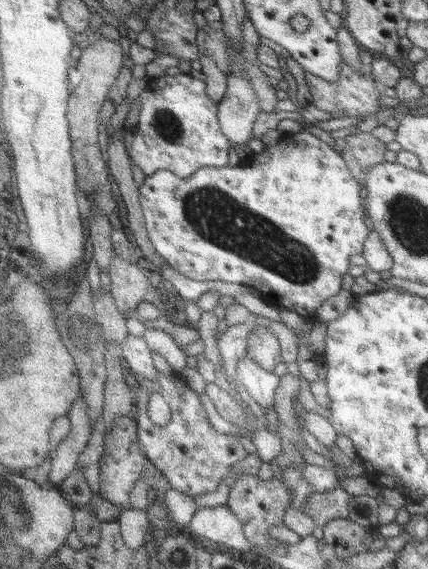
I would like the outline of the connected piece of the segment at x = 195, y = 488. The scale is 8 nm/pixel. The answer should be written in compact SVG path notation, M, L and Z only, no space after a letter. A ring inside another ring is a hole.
M158 375L158 383L160 383L160 387L154 385L152 381L144 379L140 382L140 387L133 391L136 437L139 451L147 459L147 465L150 470L162 474L174 491L180 491L180 493L189 495L191 498L211 493L218 487L220 481L226 477L230 467L246 457L246 451L238 444L236 435L218 434L212 428L200 403L200 397L188 388L184 378L178 375L176 381L170 381L170 379L166 379L166 376ZM158 389L160 389L160 396L166 395L168 397L170 411L170 419L162 427L150 423L148 417L146 417L146 395L148 391L156 392Z

